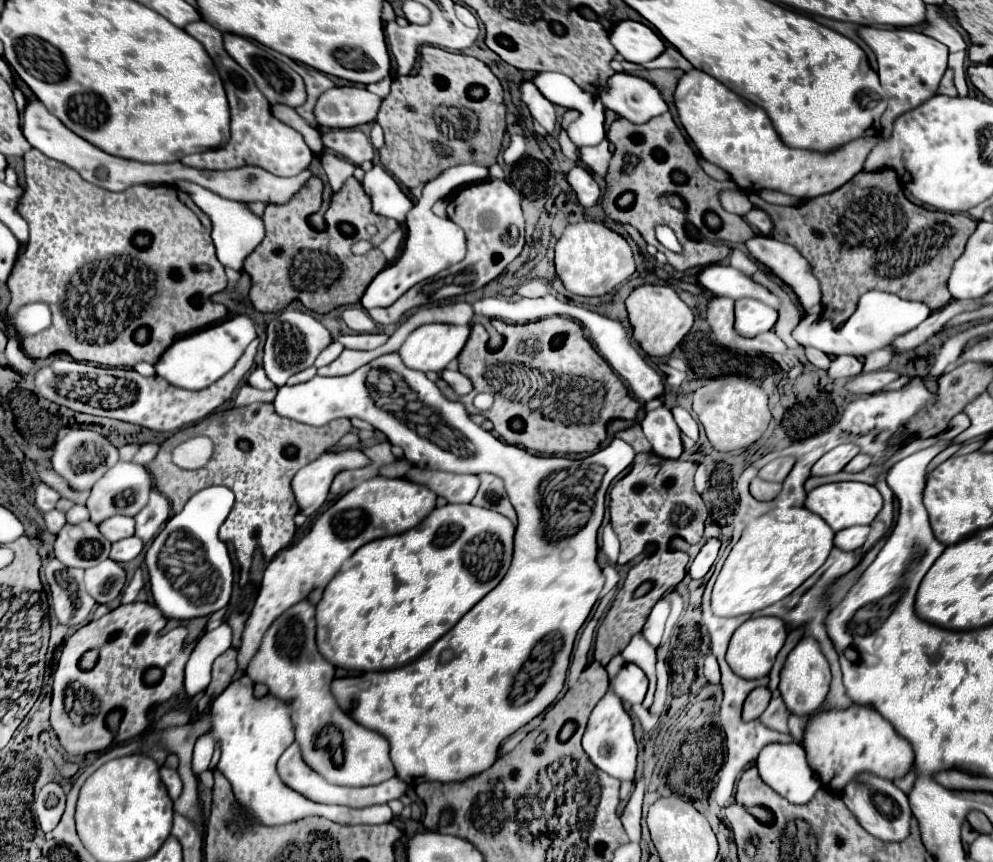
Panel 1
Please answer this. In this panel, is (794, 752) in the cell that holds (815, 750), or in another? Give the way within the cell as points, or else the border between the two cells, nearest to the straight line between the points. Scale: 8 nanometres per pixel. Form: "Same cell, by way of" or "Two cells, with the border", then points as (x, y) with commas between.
Two cells, with the border (801, 743), (804, 751), (806, 751), (808, 765), (816, 773), (816, 776), (820, 778), (822, 788)

